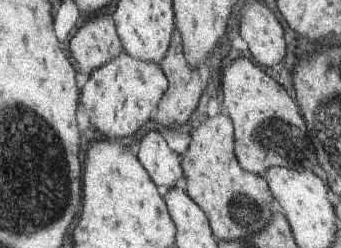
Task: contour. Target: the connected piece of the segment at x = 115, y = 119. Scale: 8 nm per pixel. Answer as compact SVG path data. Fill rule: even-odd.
M124 50L118 57L93 70L90 78L82 87L82 104L90 118L92 129L96 126L99 133L106 137L116 137L119 140L129 141L131 136L134 136L148 122L152 110L159 106L159 102L168 89L169 78L160 64L146 59L134 58Z

